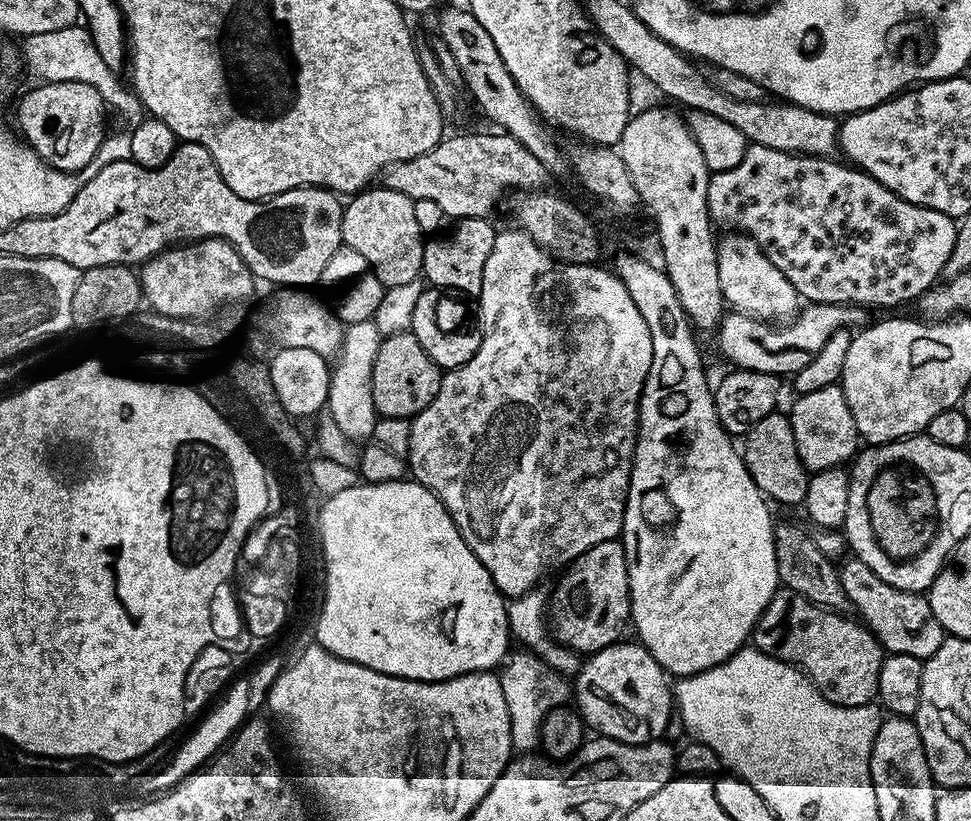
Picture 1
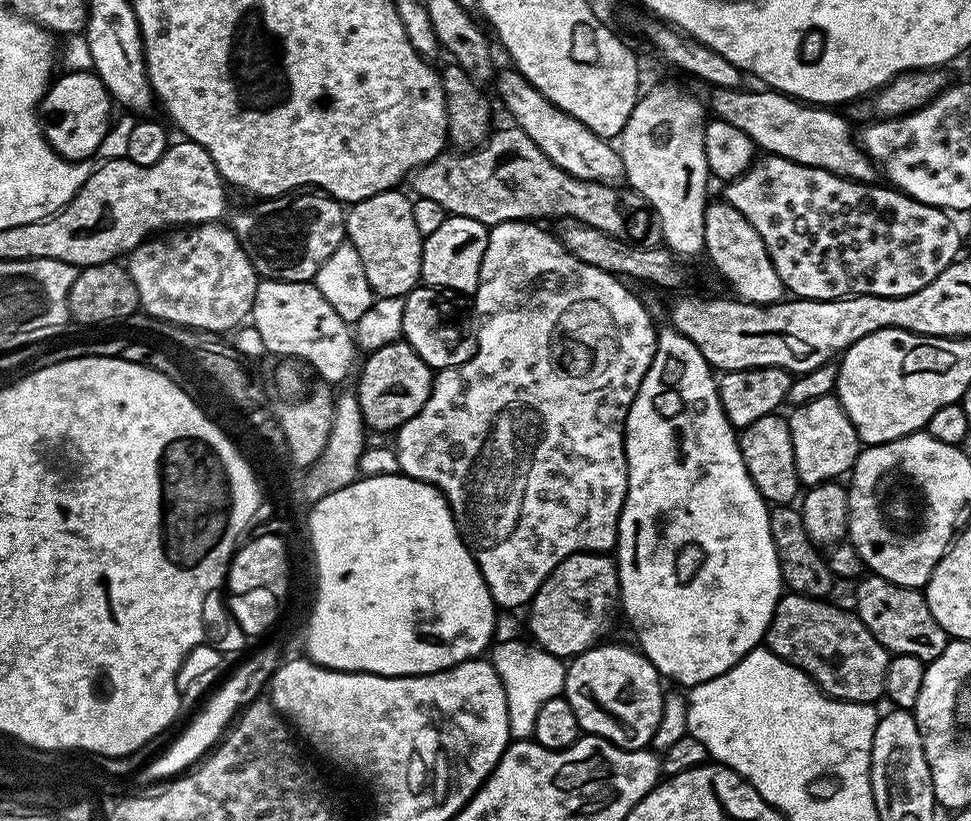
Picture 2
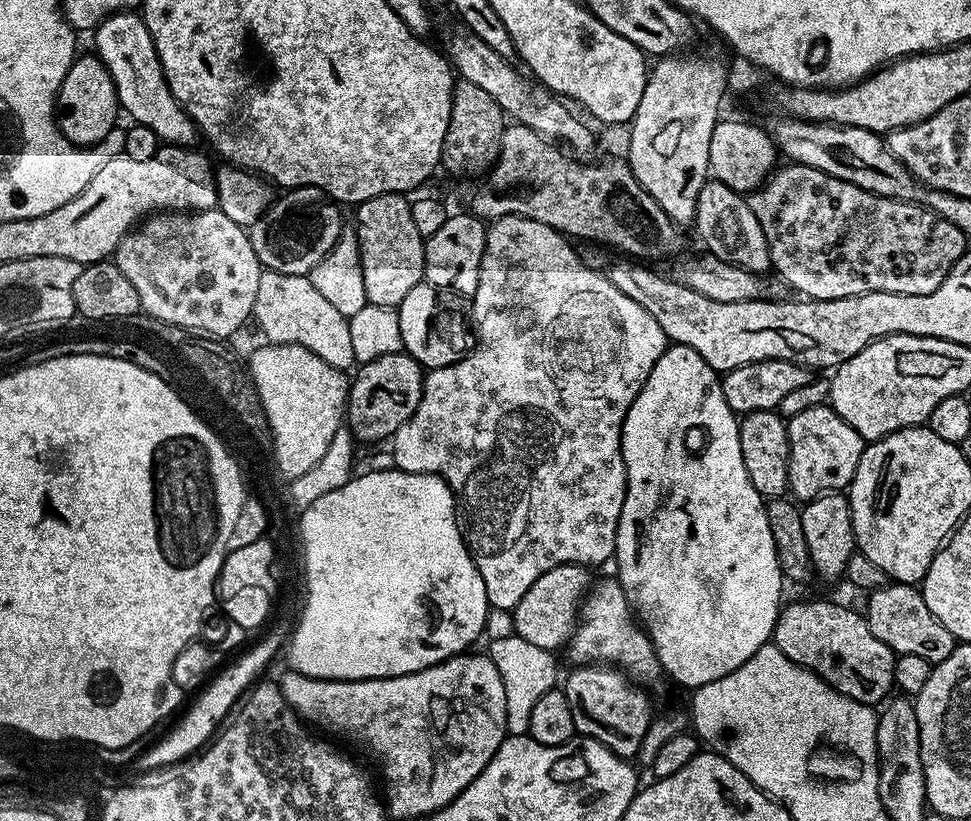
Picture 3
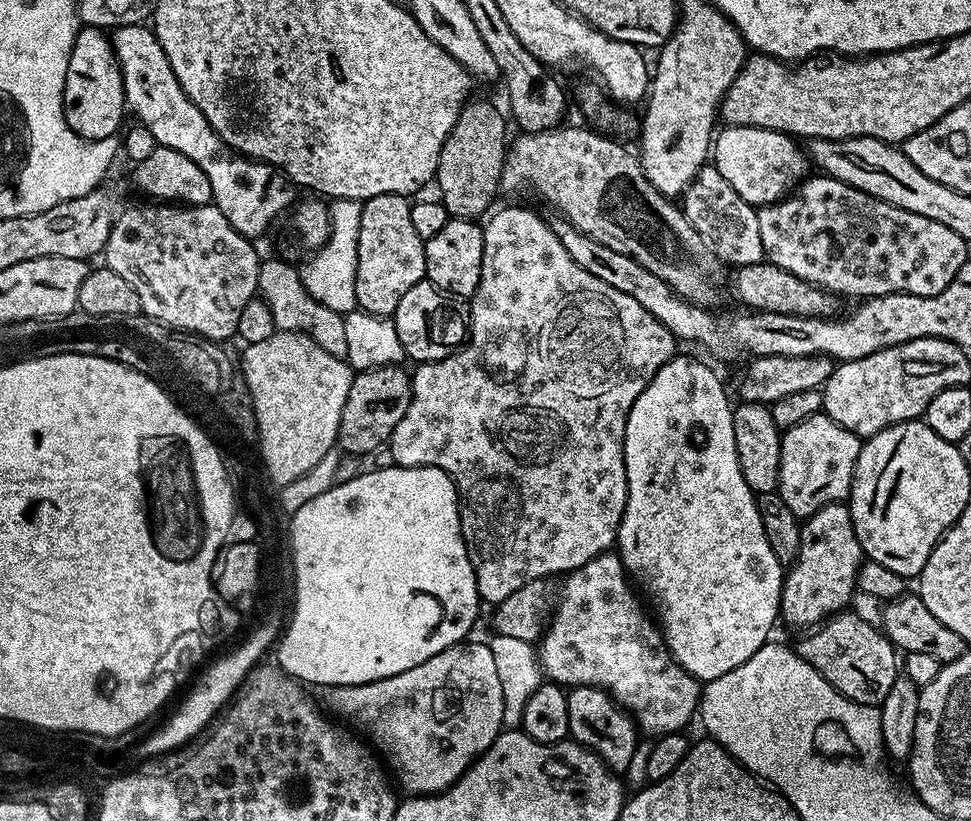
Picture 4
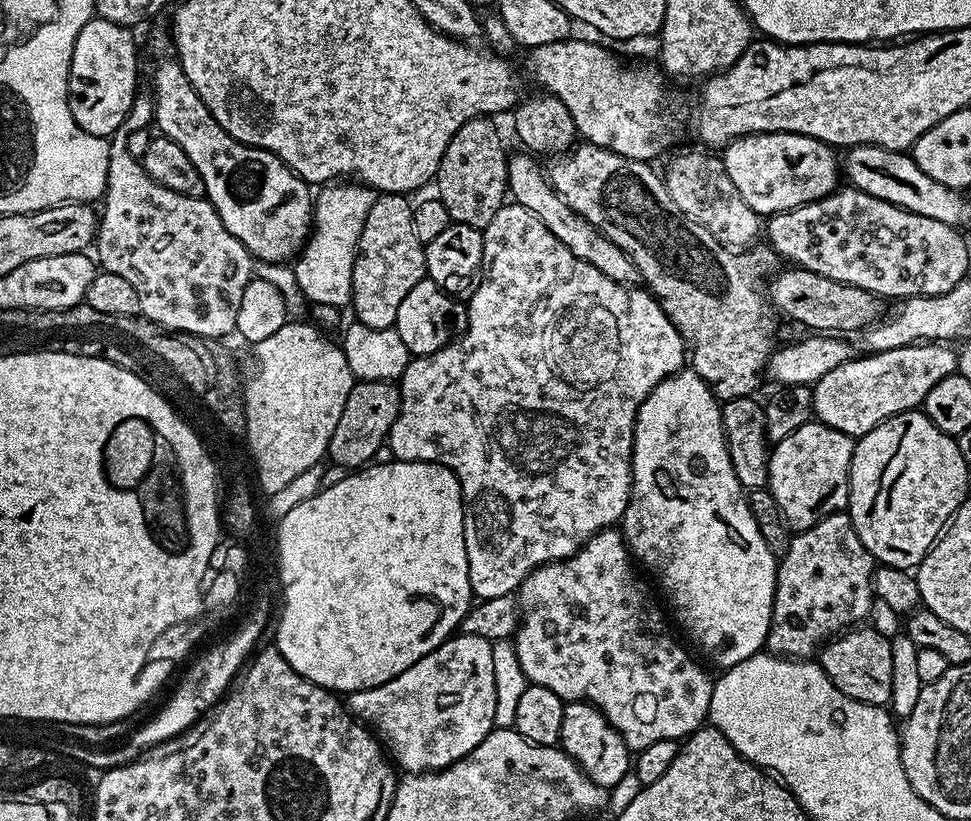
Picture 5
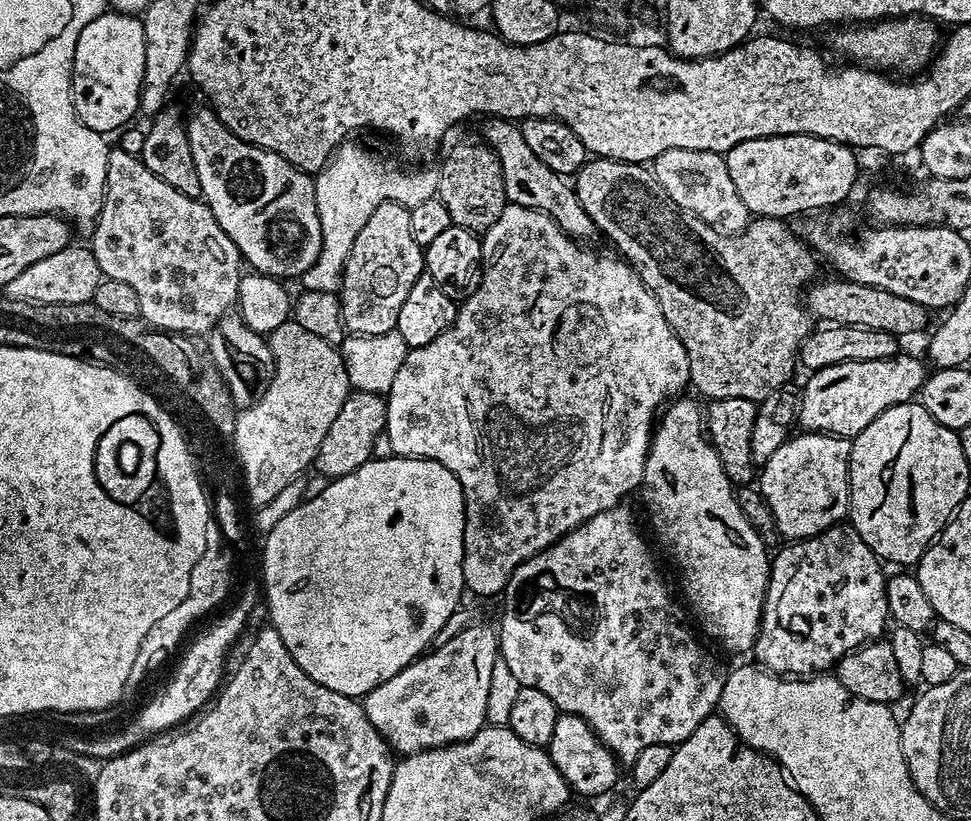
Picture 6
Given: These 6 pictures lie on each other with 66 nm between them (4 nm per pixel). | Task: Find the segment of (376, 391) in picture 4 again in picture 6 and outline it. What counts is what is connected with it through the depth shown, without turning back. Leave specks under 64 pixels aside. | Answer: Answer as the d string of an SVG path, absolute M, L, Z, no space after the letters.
M353 391L349 395L342 410L330 425L330 430L318 446L314 468L324 475L324 478L345 476L367 460L373 459L374 438L385 435L384 423L386 422L386 400L384 396L370 394L369 392Z

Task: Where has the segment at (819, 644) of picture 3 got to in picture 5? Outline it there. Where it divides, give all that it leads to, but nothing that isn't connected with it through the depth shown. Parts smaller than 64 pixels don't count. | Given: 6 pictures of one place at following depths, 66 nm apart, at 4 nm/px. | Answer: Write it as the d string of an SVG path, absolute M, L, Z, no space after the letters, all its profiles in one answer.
M856 626L837 635L831 642L825 643L818 653L818 663L824 673L850 698L867 704L887 705L891 698L893 681L893 659L891 657L891 639L868 626Z

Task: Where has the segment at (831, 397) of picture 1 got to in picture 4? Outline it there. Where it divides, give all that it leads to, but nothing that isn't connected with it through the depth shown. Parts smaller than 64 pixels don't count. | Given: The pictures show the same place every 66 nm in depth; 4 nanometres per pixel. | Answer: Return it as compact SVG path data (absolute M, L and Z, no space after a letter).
M823 411L815 412L810 418L798 422L798 426L787 429L780 437L780 486L782 502L794 510L798 518L813 516L822 506L838 504L849 499L852 490L852 475L860 453L861 437L855 436L846 426L838 426L834 418L825 416Z

